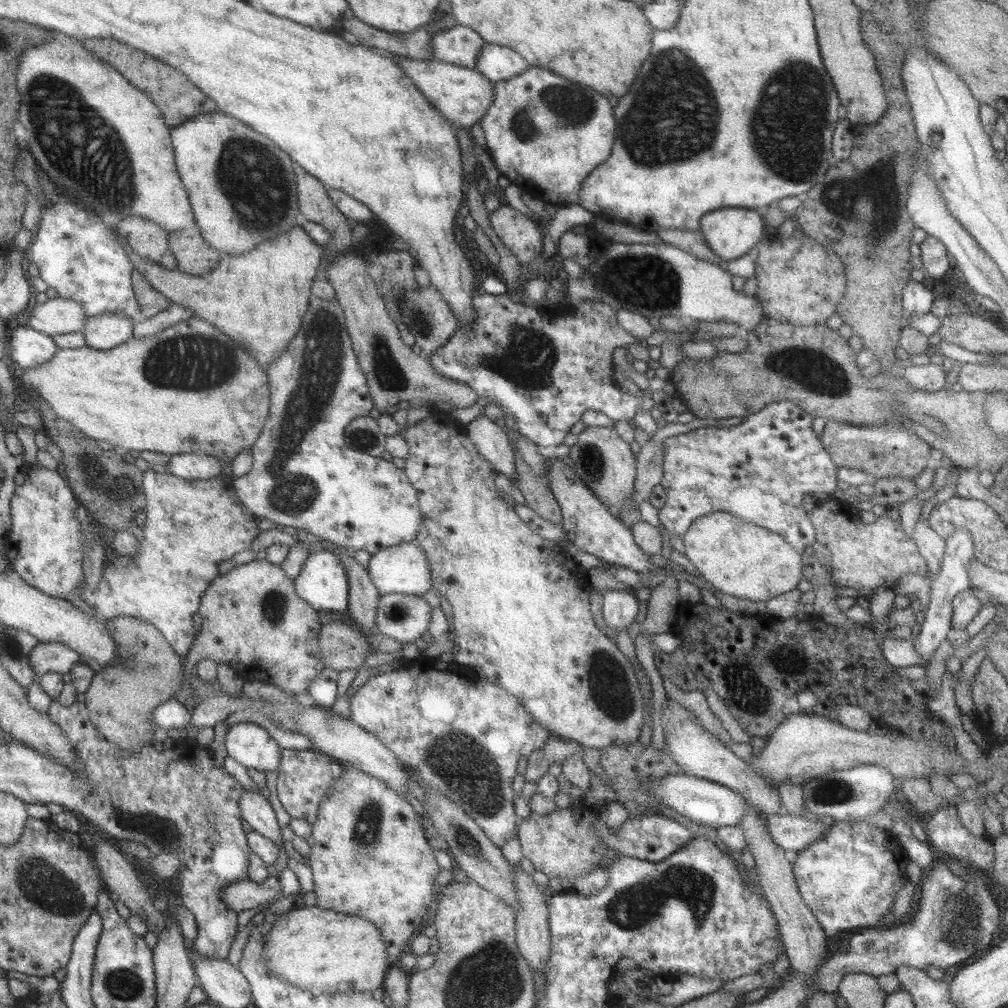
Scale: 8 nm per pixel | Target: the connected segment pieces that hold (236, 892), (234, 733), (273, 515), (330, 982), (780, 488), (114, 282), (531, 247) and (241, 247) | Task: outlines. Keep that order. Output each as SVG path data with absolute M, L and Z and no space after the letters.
M270 876L261 884L246 879L226 885L220 894L222 894L222 904L226 904L229 910L239 913L273 900L278 902L282 897L282 884L275 876Z
M251 721L228 727L225 735L227 755L246 768L272 772L282 768L282 752L268 731Z
M337 299L309 301L309 307L301 321L301 327L296 333L294 340L287 346L286 352L279 356L272 364L267 367L269 378L269 398L271 400L269 416L266 419L265 426L258 441L252 446L251 453L254 459L252 470L245 476L234 477L231 481L232 487L236 490L241 503L248 507L255 516L262 519L267 518L278 527L293 526L296 529L308 532L310 535L318 536L327 542L336 546L345 547L351 552L364 550L370 555L389 547L394 547L403 543L414 542L418 535L419 526L421 525L422 513L420 510L417 490L412 487L403 469L397 468L392 462L384 460L380 456L370 456L365 453L351 451L344 441L344 432L346 426L358 418L358 416L368 416L370 411L375 408L374 401L367 385L364 371L359 365L358 357L353 349L351 338L347 329L344 318L342 305Z
M318 906L296 907L280 916L264 940L264 959L271 972L282 976L284 980L290 980L290 984L294 984L296 988L320 988L324 994L376 990L383 986L389 969L384 938L372 921L357 915L328 911Z
M782 400L778 402L773 402L768 404L766 408L756 412L754 415L749 415L744 417L744 422L738 424L737 426L732 426L728 428L717 428L711 426L702 426L692 432L682 433L678 435L672 435L669 438L664 440L664 476L662 476L662 482L660 486L664 488L665 493L667 494L667 499L665 505L659 509L659 520L661 522L662 530L668 534L670 538L674 535L678 535L680 538L684 537L688 527L701 516L706 516L712 512L722 511L729 512L750 524L756 524L758 526L763 526L774 532L779 536L782 536L788 544L796 550L796 552L802 554L807 546L813 545L816 541L816 532L812 521L810 520L809 513L806 512L802 502L804 502L804 496L806 494L815 494L817 495L820 492L828 493L832 496L832 492L838 489L838 472L837 467L834 465L834 462L831 460L831 456L824 449L823 443L817 437L813 430L813 415L810 415L808 412L804 412L802 408L796 406L796 404L790 402L790 400Z
M54 204L43 212L39 228L34 232L30 258L39 268L39 276L58 296L79 301L88 317L107 312L123 312L132 319L140 317L131 281L135 269L126 254L116 227L108 226L101 216L89 209L68 204Z
M501 205L499 209L490 212L487 229L502 239L521 264L530 263L543 255L544 233L541 223L533 221L521 211Z
M217 111L172 127L171 139L177 171L188 192L202 238L222 255L246 254L261 242L277 238L297 225L301 214L297 176L290 156L270 138L258 134L241 120Z

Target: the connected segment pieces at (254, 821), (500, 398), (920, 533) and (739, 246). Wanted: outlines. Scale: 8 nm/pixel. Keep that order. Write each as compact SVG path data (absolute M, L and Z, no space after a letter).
M245 790L239 800L241 818L249 822L253 831L269 838L280 846L282 839L282 827L278 825L276 812L272 809L270 801L262 796L262 793L252 793Z
M477 288L472 295L474 314L471 325L459 326L458 330L430 356L427 356L432 368L442 376L467 384L488 402L494 402L516 420L516 433L522 434L536 446L555 446L564 443L571 428L588 411L606 414L615 422L632 423L636 412L646 412L654 408L652 392L646 387L644 395L632 396L622 392L614 380L613 352L618 347L625 347L638 342L618 322L617 311L607 304L585 300L568 314L568 322L556 326L558 320L550 318L546 312L532 308L527 302L511 300L506 293L488 294Z
M920 518L911 538L927 562L927 572L931 576L938 576L945 555L946 541L929 525L929 521L920 521Z
M724 207L707 212L700 219L700 229L708 246L721 258L731 261L753 252L765 233L765 219L755 209Z

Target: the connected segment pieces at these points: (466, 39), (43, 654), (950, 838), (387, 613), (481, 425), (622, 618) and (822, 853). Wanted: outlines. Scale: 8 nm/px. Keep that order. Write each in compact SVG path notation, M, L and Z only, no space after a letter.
M456 25L431 38L432 57L439 61L474 69L485 40L471 28Z
M48 642L38 643L30 651L29 663L37 677L49 672L66 674L70 672L73 664L79 661L80 654L65 644Z
M945 805L933 813L923 816L922 821L925 833L929 838L929 844L936 846L936 850L945 854L945 857L954 858L966 867L982 872L987 872L993 865L995 859L993 838L988 833L982 837L970 833L960 821L956 805Z
M398 592L381 595L377 606L377 629L384 638L393 638L404 645L414 642L429 629L432 609L420 595Z
M480 414L468 424L468 438L474 442L476 450L492 464L496 473L502 473L509 479L518 480L516 461L510 442L510 435L485 414Z
M622 587L619 590L603 591L603 595L603 619L609 629L628 629L643 608L634 590Z
M866 820L835 821L818 837L818 840L794 856L793 873L804 904L810 908L825 935L829 937L842 930L880 927L880 922L892 909L894 897L908 880L906 866L910 860L907 855L899 838L889 830Z

